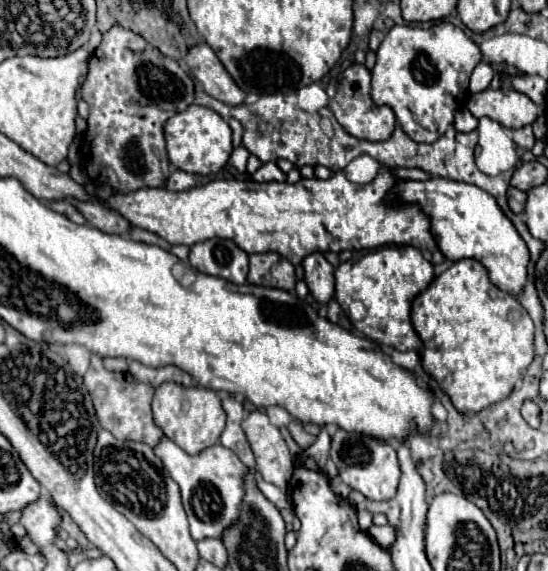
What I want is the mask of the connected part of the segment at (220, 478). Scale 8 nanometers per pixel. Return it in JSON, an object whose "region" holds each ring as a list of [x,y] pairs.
{"region":[[[163,437],[155,447],[155,455],[161,459],[163,467],[169,471],[171,479],[181,489],[183,507],[189,519],[191,537],[201,541],[205,537],[221,537],[223,529],[233,525],[239,519],[239,505],[243,499],[243,473],[245,465],[231,453],[231,449],[221,443],[203,449],[197,455],[185,453],[173,439]]]}

